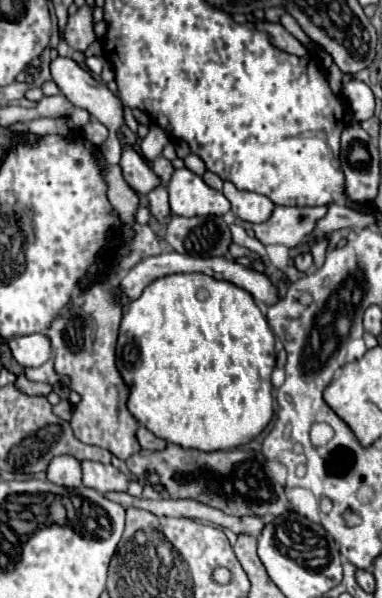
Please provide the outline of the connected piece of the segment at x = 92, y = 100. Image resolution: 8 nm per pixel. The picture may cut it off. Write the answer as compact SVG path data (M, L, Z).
M59 55L51 59L49 69L61 93L75 107L87 109L95 119L107 123L109 127L121 123L121 105L115 93L111 93L105 83L93 79L89 71L81 69L77 61Z

